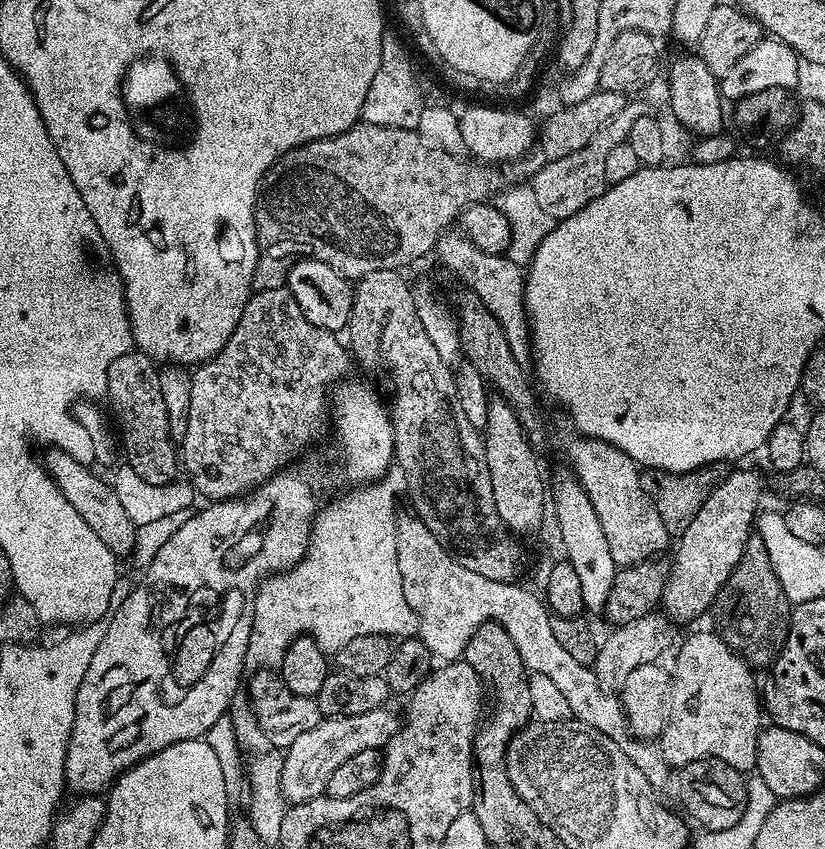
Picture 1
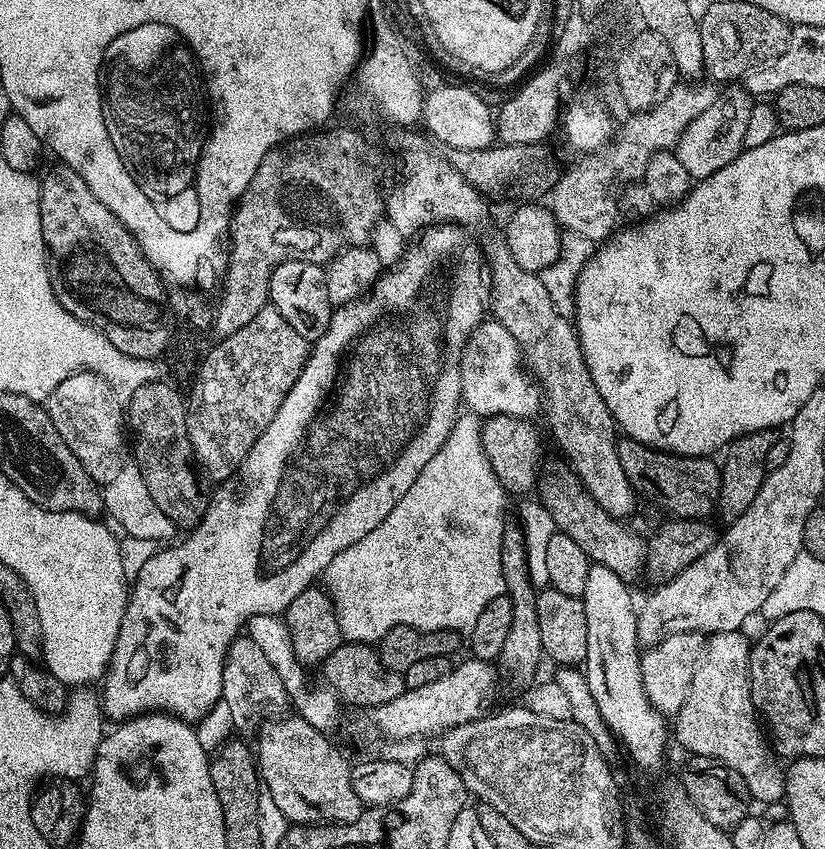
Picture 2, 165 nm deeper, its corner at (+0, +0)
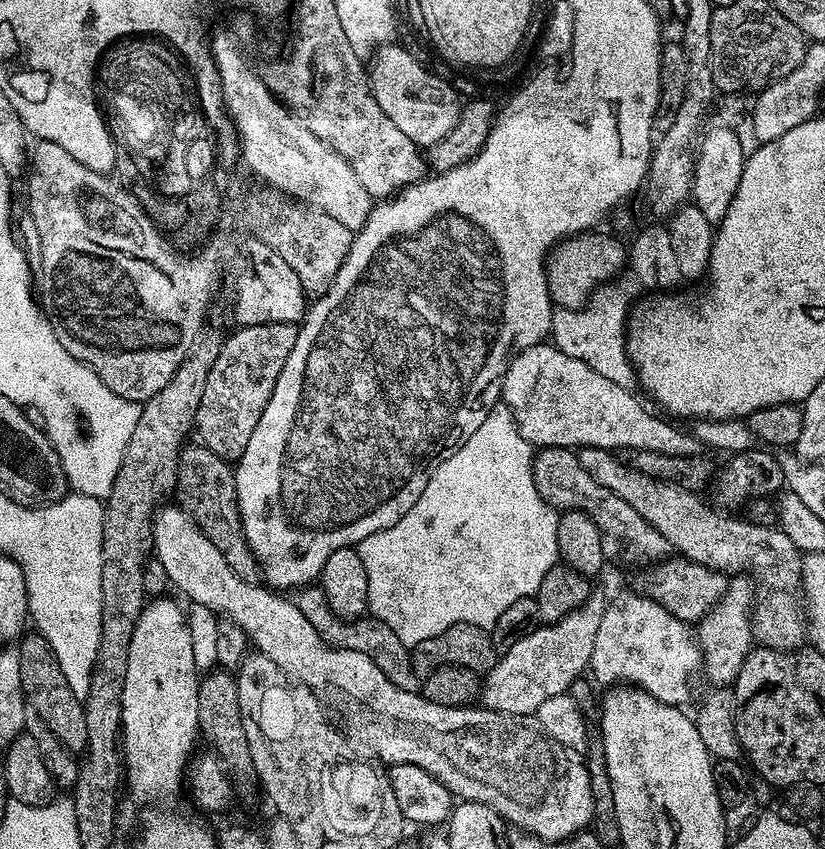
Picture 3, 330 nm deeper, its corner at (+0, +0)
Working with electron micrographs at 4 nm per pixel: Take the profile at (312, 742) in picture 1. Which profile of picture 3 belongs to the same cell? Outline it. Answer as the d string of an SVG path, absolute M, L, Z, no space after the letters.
M593 591L586 603L566 618L553 624L544 624L526 634L526 638L514 642L514 646L503 649L496 665L483 677L483 707L528 718L536 713L542 702L546 702L546 698L568 692L576 676L583 672L585 675L592 663L594 637L598 634L598 626L602 626L605 607L603 591Z

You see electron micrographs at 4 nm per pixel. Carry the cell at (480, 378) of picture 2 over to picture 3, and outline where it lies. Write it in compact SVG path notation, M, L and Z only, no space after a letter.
M545 342L542 344L535 344L526 350L519 352L508 364L508 369L504 375L504 386L502 389L503 403L507 404L508 408L514 414L516 419L516 428L522 434L522 438L526 438L526 442L535 446L537 449L541 448L570 448L579 450L581 448L607 448L609 450L620 450L616 448L632 448L636 452L657 452L658 454L670 454L671 456L695 456L701 451L702 445L695 435L689 431L679 432L672 423L667 419L659 420L656 416L651 416L646 409L640 405L640 400L636 396L631 396L632 393L627 387L615 384L605 377L605 375L598 374L598 371L592 370L585 362L579 361L577 358L568 357L562 350L553 347L551 343Z

